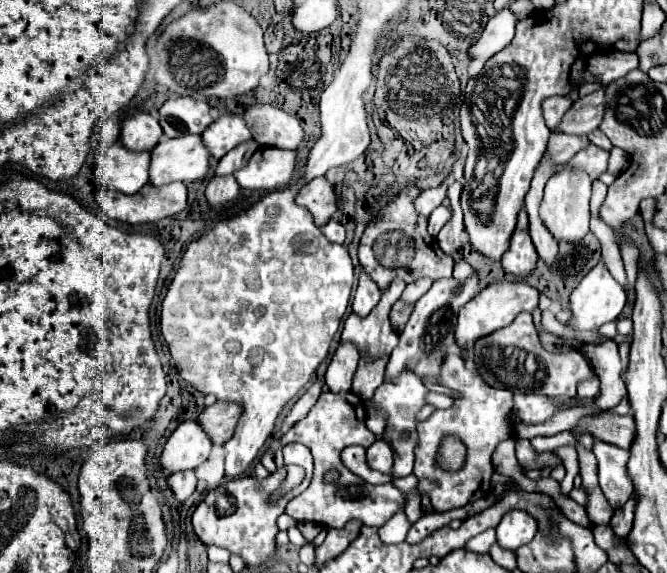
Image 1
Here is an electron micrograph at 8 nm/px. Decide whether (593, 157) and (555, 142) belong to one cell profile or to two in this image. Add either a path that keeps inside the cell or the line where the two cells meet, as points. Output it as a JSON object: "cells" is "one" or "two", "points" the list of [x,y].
{"cells":"two","points":[[563,167],[571,158],[574,158],[576,153],[586,148],[590,143]]}

